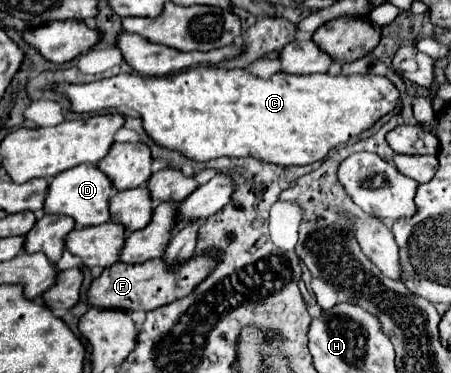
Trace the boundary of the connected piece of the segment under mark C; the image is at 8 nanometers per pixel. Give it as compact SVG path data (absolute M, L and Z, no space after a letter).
M193 66L163 78L117 74L89 84L55 84L53 90L69 98L71 112L97 112L119 106L133 108L139 112L145 132L157 146L177 150L193 162L207 162L221 156L249 156L277 166L305 166L323 160L331 148L345 144L351 136L361 134L383 114L391 112L399 100L397 88L387 78L373 74L293 76L277 72L271 78L259 78L245 70L223 66Z

